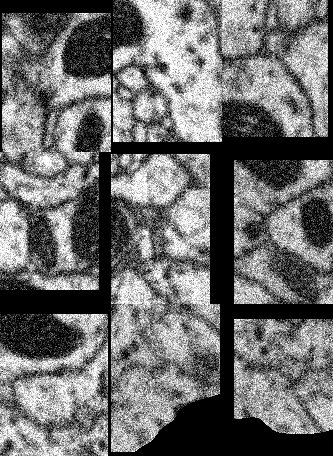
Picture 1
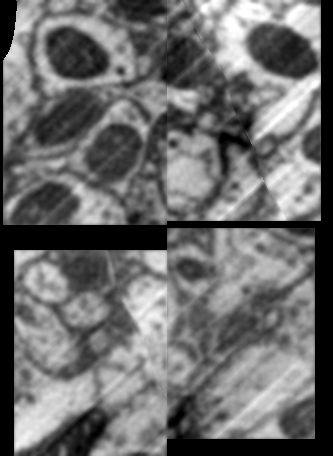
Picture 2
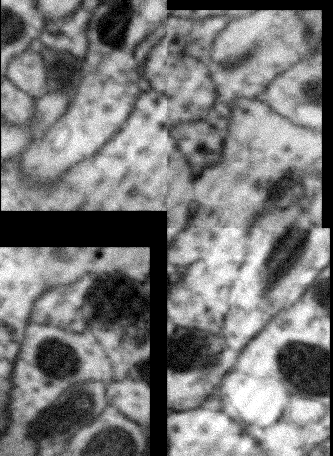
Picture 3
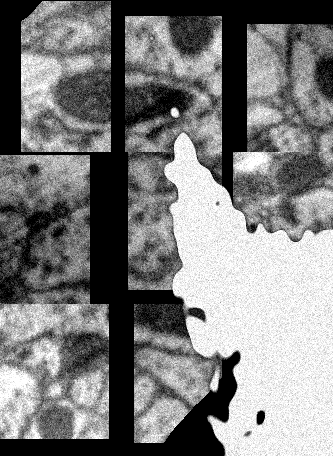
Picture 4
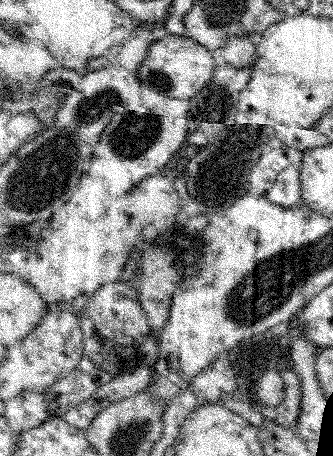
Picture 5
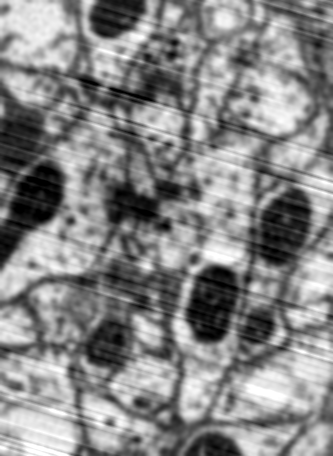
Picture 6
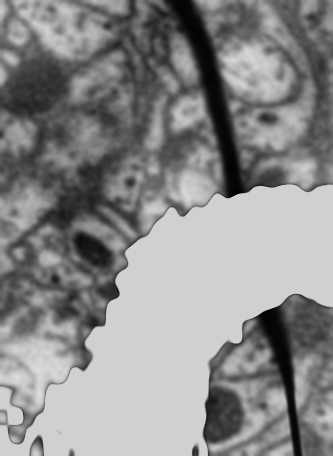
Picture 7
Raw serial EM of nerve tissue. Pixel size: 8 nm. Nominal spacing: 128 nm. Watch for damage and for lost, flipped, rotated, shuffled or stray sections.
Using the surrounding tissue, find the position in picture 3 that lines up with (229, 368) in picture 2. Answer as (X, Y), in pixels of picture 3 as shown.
(261, 239)

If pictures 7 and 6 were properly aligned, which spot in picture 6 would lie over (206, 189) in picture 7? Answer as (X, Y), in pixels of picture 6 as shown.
(180, 244)

